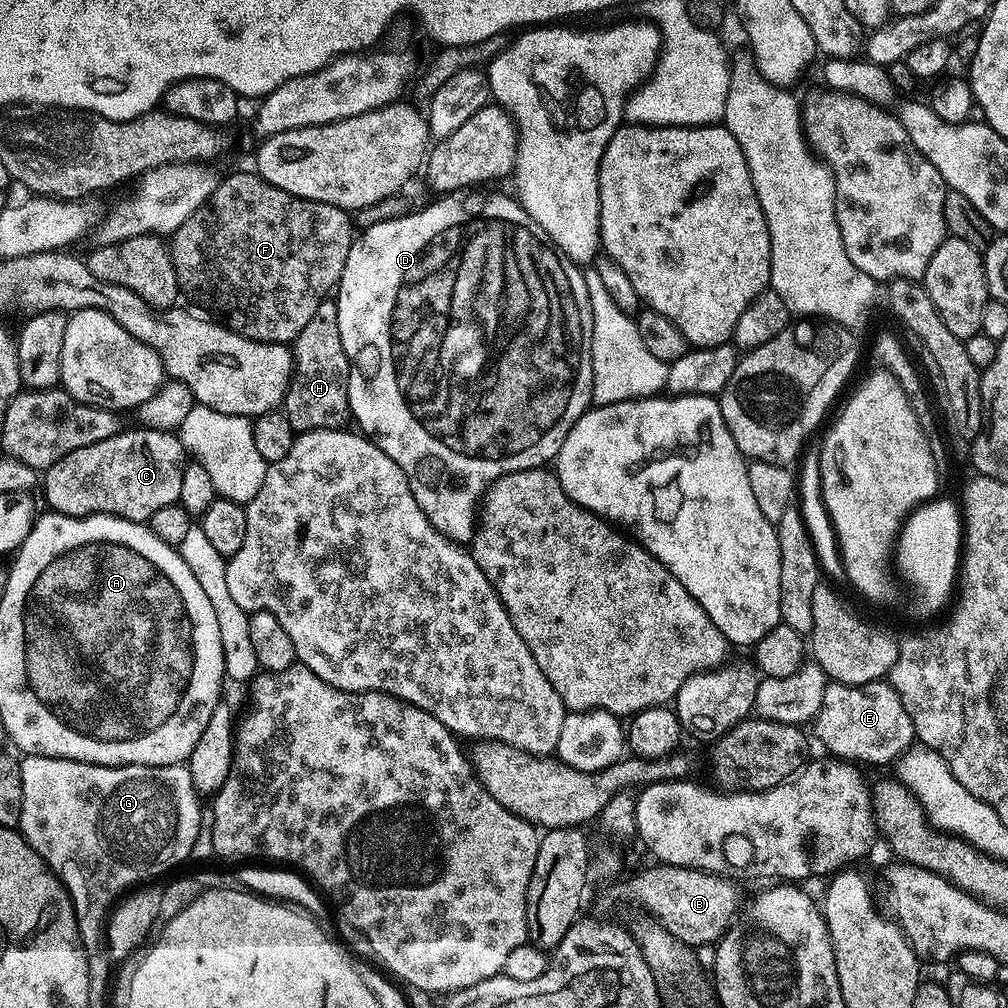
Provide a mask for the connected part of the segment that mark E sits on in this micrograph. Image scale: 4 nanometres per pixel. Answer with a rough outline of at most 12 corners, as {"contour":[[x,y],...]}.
{"contour":[[830,682],[814,721],[825,753],[888,764],[914,722],[891,683]]}

